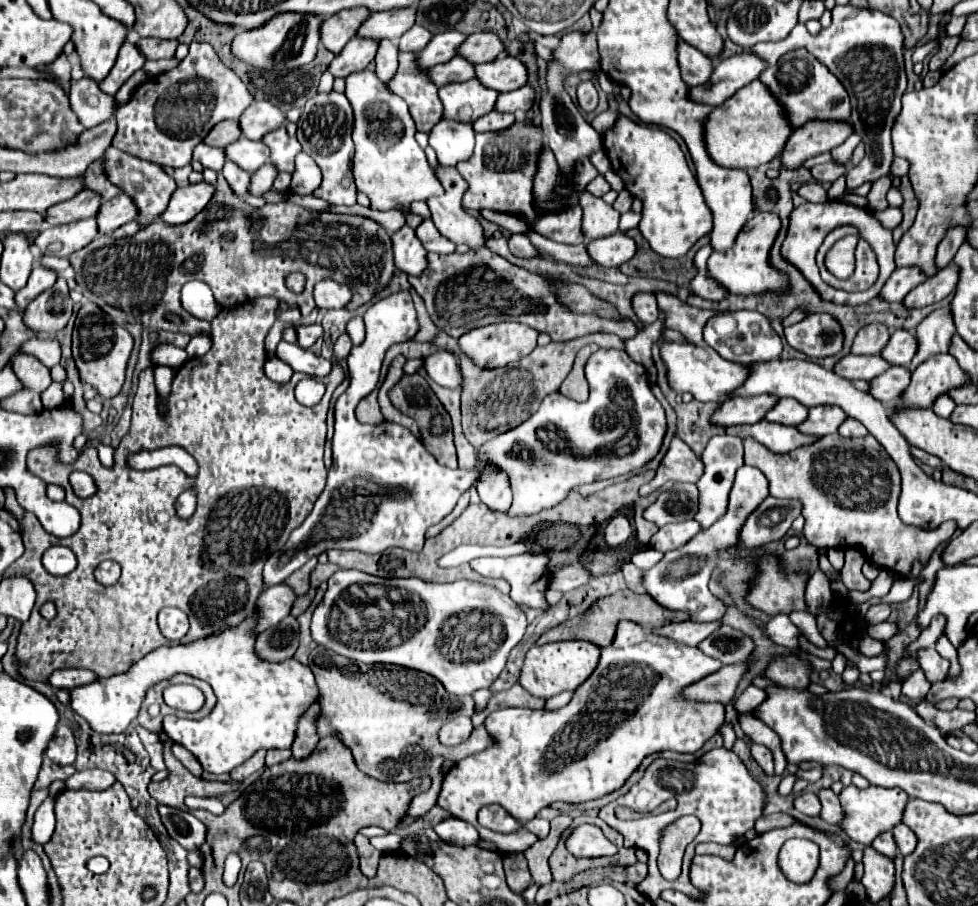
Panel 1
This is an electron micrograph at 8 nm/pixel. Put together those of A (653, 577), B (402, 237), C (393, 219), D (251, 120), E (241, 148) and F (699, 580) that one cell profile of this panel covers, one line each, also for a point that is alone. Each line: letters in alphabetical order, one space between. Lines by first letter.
A F
B
C
D
E

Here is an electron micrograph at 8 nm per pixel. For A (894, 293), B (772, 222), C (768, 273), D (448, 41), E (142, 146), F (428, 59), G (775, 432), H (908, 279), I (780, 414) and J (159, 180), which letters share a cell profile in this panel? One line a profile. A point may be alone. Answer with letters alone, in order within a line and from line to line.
A H
B C
D F
E
G
I
J

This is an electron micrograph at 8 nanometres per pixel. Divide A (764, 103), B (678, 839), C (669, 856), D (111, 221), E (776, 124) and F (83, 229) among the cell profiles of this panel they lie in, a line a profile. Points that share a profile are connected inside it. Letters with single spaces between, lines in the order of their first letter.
A E
B C
D
F

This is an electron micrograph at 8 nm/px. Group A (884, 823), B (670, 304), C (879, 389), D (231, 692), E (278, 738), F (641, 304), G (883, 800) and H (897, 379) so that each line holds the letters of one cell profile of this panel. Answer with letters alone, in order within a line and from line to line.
A G
B
C H
D E
F

